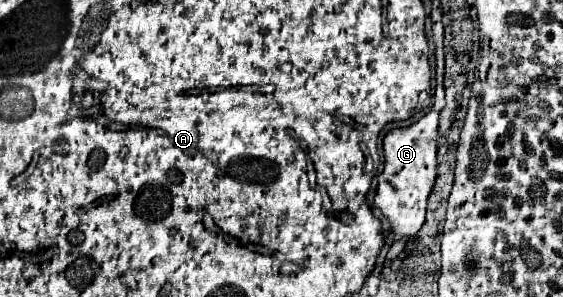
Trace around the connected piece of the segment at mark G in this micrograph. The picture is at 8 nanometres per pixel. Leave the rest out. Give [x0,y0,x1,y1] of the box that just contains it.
[373,84,445,236]

